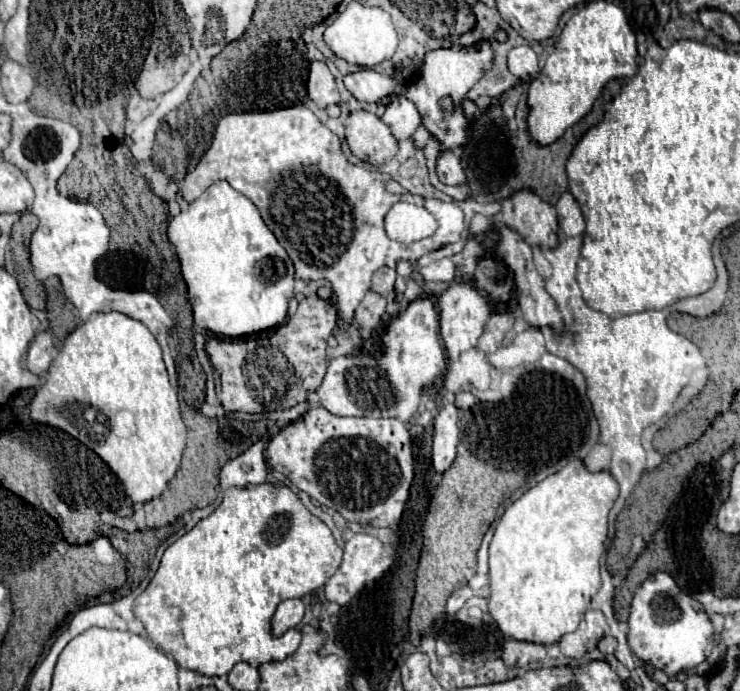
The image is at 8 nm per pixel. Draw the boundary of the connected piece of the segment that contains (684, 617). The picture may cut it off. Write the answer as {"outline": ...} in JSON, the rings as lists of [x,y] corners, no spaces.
{"outline":[[[653,573],[637,587],[627,623],[627,643],[633,655],[661,669],[665,675],[677,675],[699,667],[715,647],[715,629],[703,605],[697,599],[687,599],[669,573]]]}

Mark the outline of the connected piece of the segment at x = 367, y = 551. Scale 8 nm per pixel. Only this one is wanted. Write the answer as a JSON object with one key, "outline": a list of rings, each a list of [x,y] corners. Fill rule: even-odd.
{"outline":[[[357,533],[345,543],[345,553],[343,553],[343,563],[339,571],[327,581],[325,585],[325,595],[329,601],[337,601],[339,605],[347,605],[361,589],[373,585],[377,579],[381,579],[387,569],[393,563],[393,557],[381,557],[383,545],[379,543],[377,537],[367,535],[367,533]]]}

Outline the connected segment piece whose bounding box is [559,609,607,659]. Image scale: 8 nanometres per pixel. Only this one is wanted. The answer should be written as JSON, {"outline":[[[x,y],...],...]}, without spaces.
{"outline":[[[587,611],[583,621],[579,623],[579,627],[573,633],[567,633],[565,637],[561,637],[559,645],[561,645],[561,653],[565,657],[583,657],[585,653],[593,651],[599,643],[599,639],[605,635],[607,631],[607,621],[603,617],[601,611]]]}

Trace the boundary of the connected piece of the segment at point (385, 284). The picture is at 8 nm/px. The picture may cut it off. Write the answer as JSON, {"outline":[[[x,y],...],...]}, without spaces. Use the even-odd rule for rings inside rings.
{"outline":[[[381,267],[373,273],[371,279],[371,291],[387,297],[393,293],[393,283],[395,283],[395,271],[389,267]]]}

